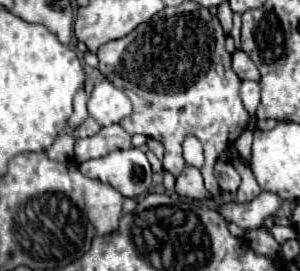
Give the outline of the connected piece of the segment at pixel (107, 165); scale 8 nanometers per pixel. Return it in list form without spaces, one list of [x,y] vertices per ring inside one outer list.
[[[140,148],[116,150],[104,158],[82,162],[78,170],[88,178],[108,182],[126,198],[144,196],[152,182],[150,162]]]

